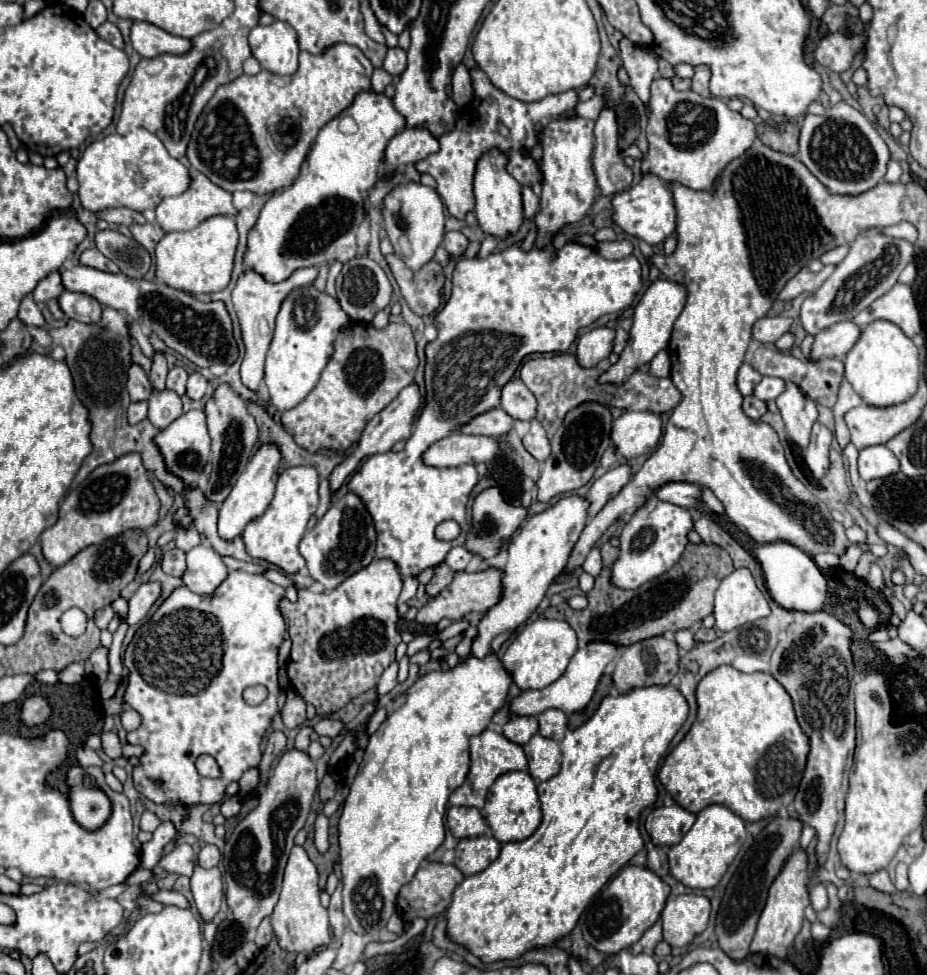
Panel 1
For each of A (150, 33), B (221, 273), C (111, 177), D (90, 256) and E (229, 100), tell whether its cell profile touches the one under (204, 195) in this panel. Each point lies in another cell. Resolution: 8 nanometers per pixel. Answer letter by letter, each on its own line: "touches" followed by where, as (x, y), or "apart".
A: apart
B: touches (200, 222)
C: touches (176, 194)
D: apart
E: touches (212, 182)

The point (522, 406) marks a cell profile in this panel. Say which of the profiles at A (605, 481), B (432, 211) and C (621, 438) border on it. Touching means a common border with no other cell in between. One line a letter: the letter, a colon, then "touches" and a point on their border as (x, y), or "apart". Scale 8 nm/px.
A: apart
B: apart
C: apart

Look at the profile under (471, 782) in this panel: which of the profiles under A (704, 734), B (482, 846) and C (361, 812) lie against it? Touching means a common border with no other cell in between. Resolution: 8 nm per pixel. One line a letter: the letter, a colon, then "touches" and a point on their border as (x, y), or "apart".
A: apart
B: apart
C: touches (469, 763)

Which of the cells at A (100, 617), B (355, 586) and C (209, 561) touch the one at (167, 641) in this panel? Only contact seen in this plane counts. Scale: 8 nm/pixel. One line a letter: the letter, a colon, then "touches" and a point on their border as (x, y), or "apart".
A: apart
B: touches (283, 615)
C: touches (206, 595)

